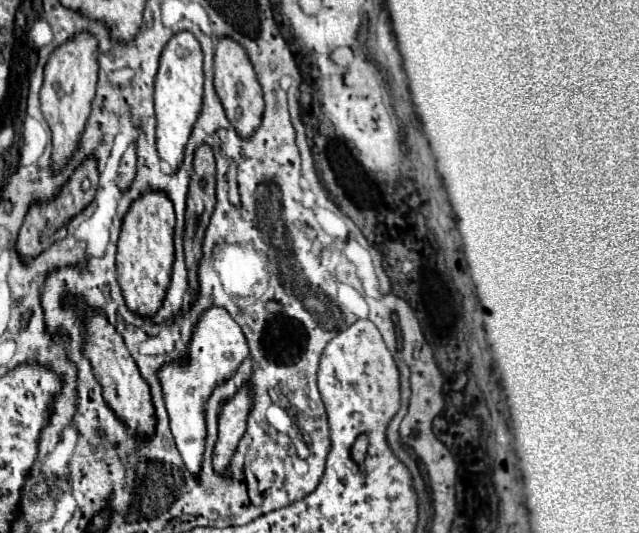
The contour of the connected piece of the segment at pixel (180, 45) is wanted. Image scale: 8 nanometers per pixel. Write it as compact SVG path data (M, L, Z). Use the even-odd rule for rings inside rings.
M178 31L172 35L172 39L166 43L160 67L156 73L154 83L154 107L156 107L156 147L162 161L166 161L172 171L176 171L184 157L186 141L192 133L192 125L202 109L202 51L200 43L190 31Z

